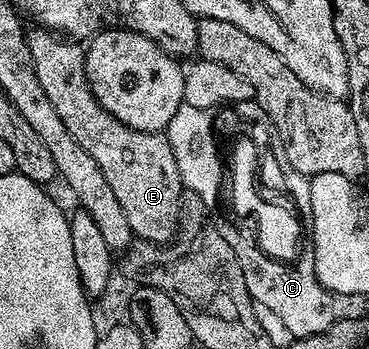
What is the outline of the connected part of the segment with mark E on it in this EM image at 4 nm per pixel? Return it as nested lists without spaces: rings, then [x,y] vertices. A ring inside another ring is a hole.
[[[33,26],[27,32],[31,62],[43,91],[63,118],[63,126],[95,158],[103,178],[107,178],[134,237],[147,243],[168,245],[176,237],[181,223],[183,174],[175,162],[168,135],[135,130],[119,122],[95,98],[85,73],[85,48],[72,38],[62,38],[47,28]]]

